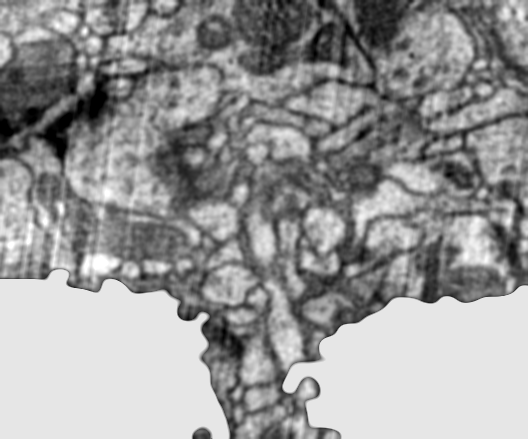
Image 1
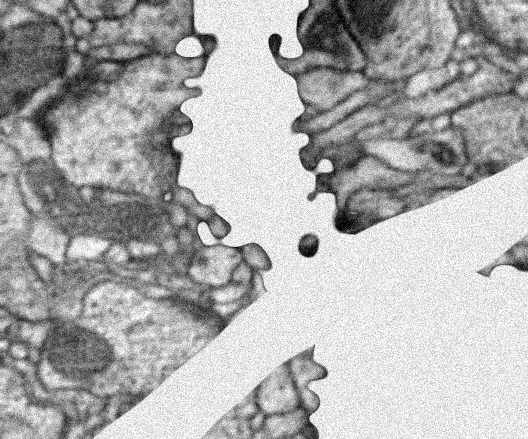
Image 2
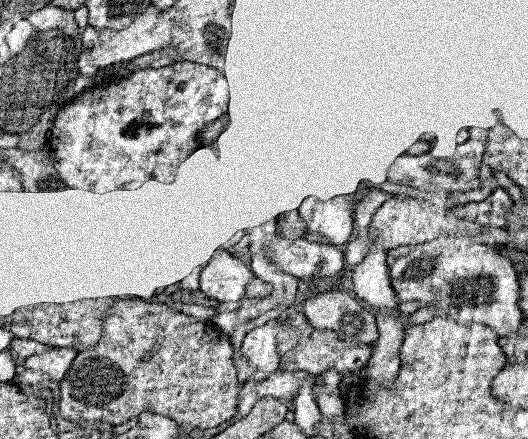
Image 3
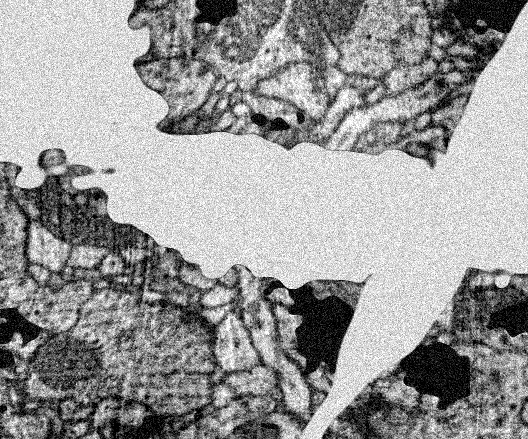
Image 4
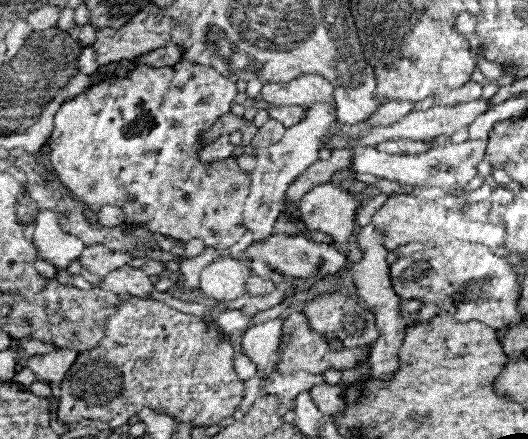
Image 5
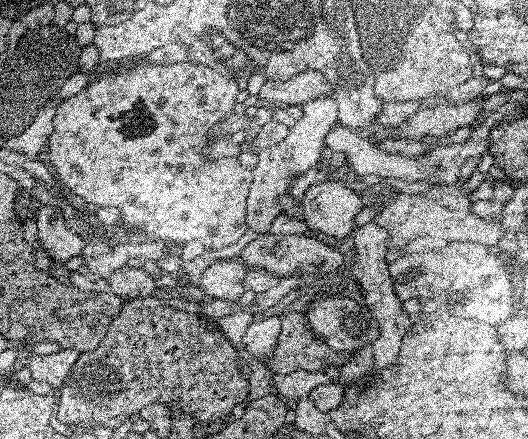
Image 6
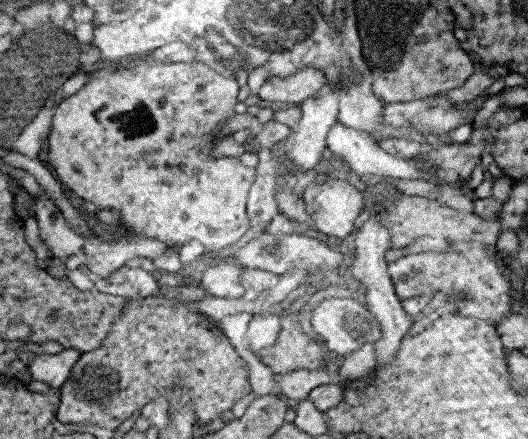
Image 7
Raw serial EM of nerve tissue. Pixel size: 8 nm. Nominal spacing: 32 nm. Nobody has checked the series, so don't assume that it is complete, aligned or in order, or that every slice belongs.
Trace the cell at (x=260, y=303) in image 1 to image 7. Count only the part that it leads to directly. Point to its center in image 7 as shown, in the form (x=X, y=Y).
(x=252, y=279)

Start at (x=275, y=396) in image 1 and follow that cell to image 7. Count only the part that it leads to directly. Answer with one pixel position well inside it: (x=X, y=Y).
(x=295, y=386)

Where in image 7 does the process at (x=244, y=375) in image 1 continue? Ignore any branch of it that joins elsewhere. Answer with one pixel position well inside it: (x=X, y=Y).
(x=263, y=329)

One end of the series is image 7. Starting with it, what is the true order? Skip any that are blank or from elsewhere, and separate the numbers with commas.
7, 6, 5, 3, 4, 2, 1

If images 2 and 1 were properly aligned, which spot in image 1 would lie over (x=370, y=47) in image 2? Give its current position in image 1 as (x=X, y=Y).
(x=381, y=62)

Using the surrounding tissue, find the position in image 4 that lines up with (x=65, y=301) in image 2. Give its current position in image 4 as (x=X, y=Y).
(x=61, y=312)

